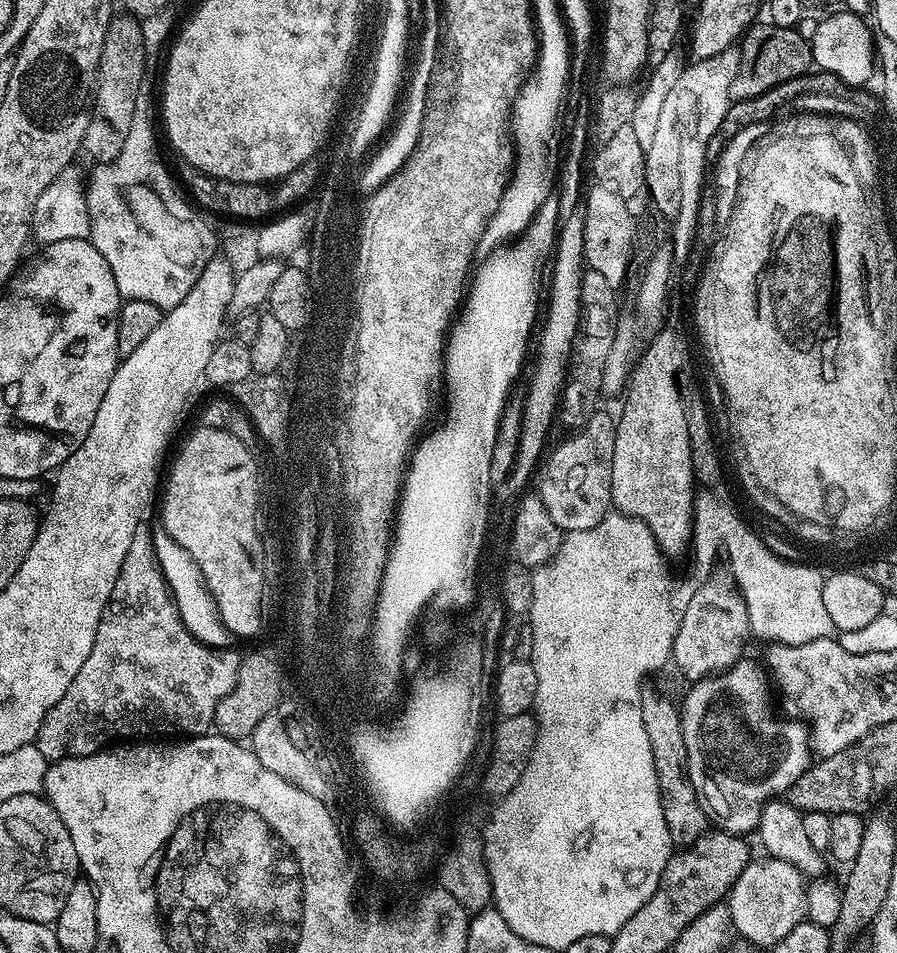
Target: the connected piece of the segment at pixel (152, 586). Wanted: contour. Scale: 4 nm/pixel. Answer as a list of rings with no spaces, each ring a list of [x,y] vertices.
[[[140,515],[138,522],[134,522],[134,530],[130,533],[130,542],[126,542],[126,554],[122,554],[122,563],[118,565],[118,578],[114,578],[114,586],[110,590],[110,598],[104,607],[102,614],[102,626],[98,630],[98,638],[86,654],[86,662],[78,666],[78,674],[70,678],[66,690],[58,694],[58,698],[46,710],[46,714],[40,723],[38,735],[44,739],[44,745],[49,753],[57,754],[66,751],[86,750],[87,748],[98,748],[109,743],[111,736],[120,736],[123,732],[188,732],[184,734],[200,734],[211,729],[215,725],[215,711],[221,705],[222,698],[230,694],[236,682],[244,656],[236,653],[235,647],[211,648],[206,642],[193,633],[186,626],[185,619],[182,618],[181,609],[174,598],[173,587],[170,586],[169,579],[166,578],[163,567],[159,565],[158,553],[154,546],[154,534],[152,533],[153,521],[148,521],[147,515]]]

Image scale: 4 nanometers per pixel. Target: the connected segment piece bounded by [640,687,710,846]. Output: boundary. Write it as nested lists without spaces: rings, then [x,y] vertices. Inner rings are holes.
[[[645,687],[640,694],[642,726],[646,726],[646,738],[650,738],[650,754],[654,754],[654,774],[658,778],[658,790],[662,802],[662,818],[666,818],[666,830],[670,830],[673,845],[693,844],[699,836],[709,831],[710,821],[696,797],[694,786],[688,777],[686,738],[682,734],[680,708],[663,700],[654,689]]]

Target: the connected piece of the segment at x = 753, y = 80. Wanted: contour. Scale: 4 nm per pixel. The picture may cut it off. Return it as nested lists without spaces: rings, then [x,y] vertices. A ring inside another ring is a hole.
[[[749,27],[739,45],[740,69],[730,86],[730,94],[736,102],[766,96],[776,87],[807,76],[813,67],[811,43],[805,38],[803,40],[796,28],[756,27]]]

